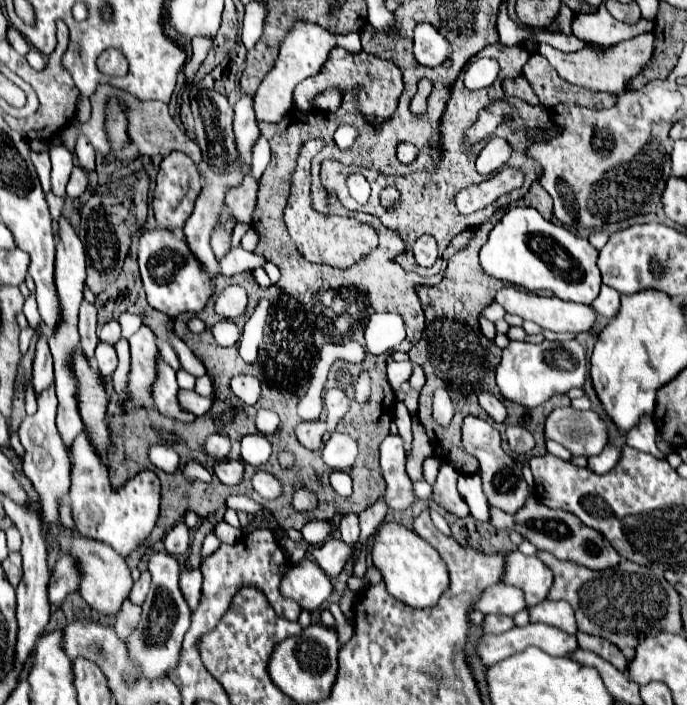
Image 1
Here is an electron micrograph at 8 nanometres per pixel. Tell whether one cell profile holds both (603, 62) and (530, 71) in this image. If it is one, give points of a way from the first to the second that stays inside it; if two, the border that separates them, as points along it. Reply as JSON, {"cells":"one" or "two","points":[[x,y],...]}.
{"cells":"two","points":[[538,52],[551,63],[555,71],[559,73],[559,77],[567,81],[567,83],[584,87],[592,92],[607,92],[608,94],[616,95]]}

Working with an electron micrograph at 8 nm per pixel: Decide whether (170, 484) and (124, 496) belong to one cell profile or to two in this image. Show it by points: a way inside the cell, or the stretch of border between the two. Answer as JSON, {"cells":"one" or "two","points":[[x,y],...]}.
{"cells":"two","points":[[140,549],[140,544],[151,534],[160,515],[161,486],[157,471]]}

